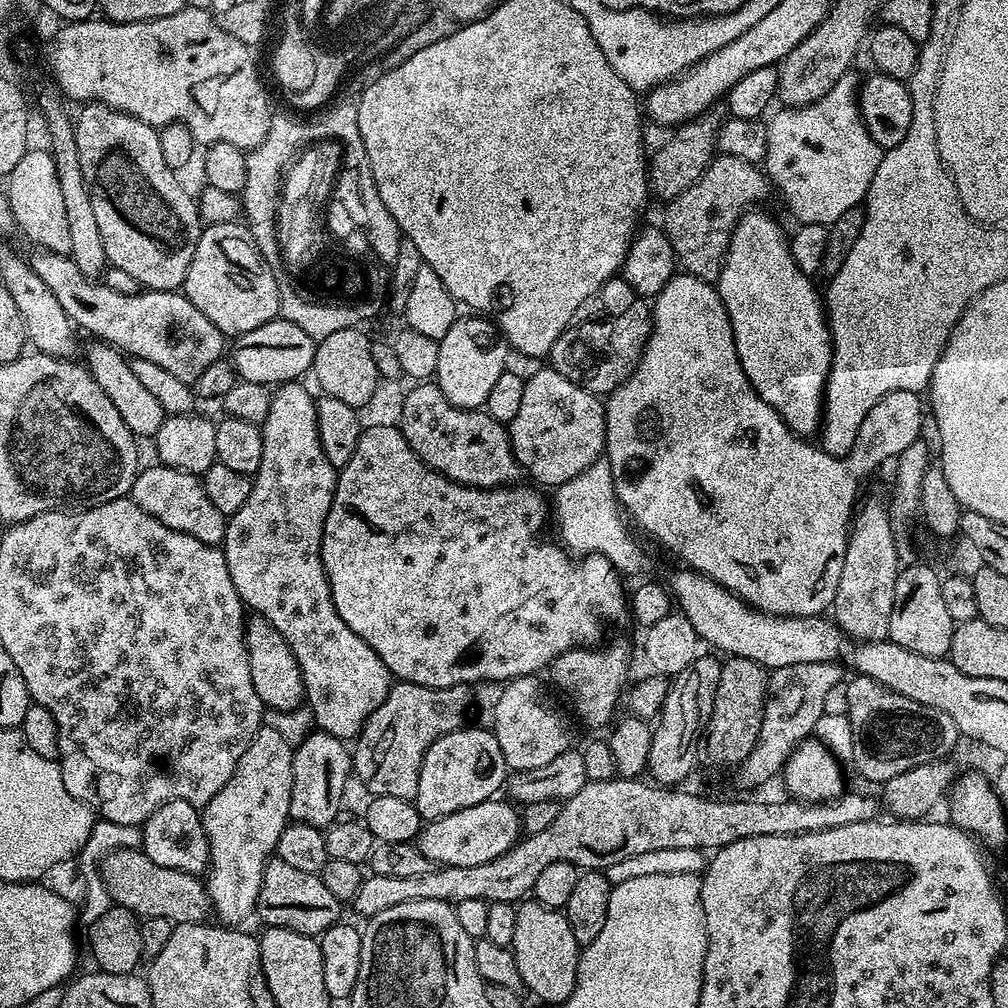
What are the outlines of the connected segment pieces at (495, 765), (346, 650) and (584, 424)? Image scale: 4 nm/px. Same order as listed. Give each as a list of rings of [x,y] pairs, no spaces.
[[[465,726],[438,738],[430,750],[426,750],[422,770],[418,774],[418,794],[415,798],[416,809],[421,821],[437,820],[446,814],[454,814],[458,810],[466,810],[466,806],[478,806],[478,802],[486,802],[497,795],[496,792],[505,787],[510,775],[510,769],[498,746],[498,738],[492,730],[484,726]]]
[[[300,382],[287,385],[288,400],[281,404],[279,401],[260,425],[262,466],[258,466],[252,480],[250,498],[246,498],[238,511],[227,517],[222,547],[230,570],[230,582],[234,582],[234,590],[238,590],[245,609],[257,616],[265,616],[270,626],[286,638],[290,650],[294,650],[294,658],[298,658],[298,666],[302,670],[304,698],[307,707],[312,709],[315,727],[334,738],[352,742],[363,730],[370,714],[382,706],[394,677],[382,658],[378,658],[378,654],[374,654],[374,650],[370,650],[370,646],[366,646],[366,642],[362,642],[362,638],[342,622],[332,601],[320,547],[326,514],[330,514],[330,502],[334,502],[338,470],[330,466],[320,445],[316,400],[302,385]]]
[[[544,366],[538,374],[525,380],[522,406],[507,425],[508,441],[521,469],[527,475],[529,472],[537,485],[558,486],[570,482],[574,474],[582,474],[590,462],[601,459],[606,452],[604,405],[605,401],[597,393],[558,374],[550,366]]]

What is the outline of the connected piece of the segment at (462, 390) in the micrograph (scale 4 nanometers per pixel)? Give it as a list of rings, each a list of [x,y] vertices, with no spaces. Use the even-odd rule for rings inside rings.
[[[480,314],[464,315],[456,319],[454,326],[439,340],[434,383],[454,406],[479,409],[486,402],[486,394],[490,394],[498,374],[505,372],[504,363],[510,348],[491,319]]]

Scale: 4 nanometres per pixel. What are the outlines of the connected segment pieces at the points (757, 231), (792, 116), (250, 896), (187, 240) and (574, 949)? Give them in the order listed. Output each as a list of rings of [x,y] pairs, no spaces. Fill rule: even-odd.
[[[749,210],[741,216],[736,224],[736,228],[732,231],[730,238],[730,246],[728,252],[724,256],[724,265],[720,271],[720,277],[714,281],[716,293],[722,298],[722,302],[728,311],[730,318],[730,326],[734,334],[734,346],[738,350],[738,362],[742,362],[742,370],[746,374],[746,378],[750,378],[750,382],[754,386],[754,390],[758,390],[758,394],[762,398],[762,402],[766,402],[770,406],[774,406],[774,410],[778,410],[778,414],[786,422],[786,426],[790,426],[790,430],[797,436],[812,438],[819,433],[822,417],[824,415],[824,387],[828,381],[828,371],[830,370],[830,362],[832,361],[832,331],[828,328],[828,318],[826,315],[826,304],[816,293],[813,277],[802,274],[802,270],[798,270],[798,266],[794,262],[794,258],[790,254],[790,246],[788,245],[789,237],[784,236],[784,232],[780,229],[780,224],[772,216],[767,216],[764,212],[756,212],[760,210]]]
[[[855,71],[845,72],[830,90],[818,102],[808,104],[805,108],[781,107],[781,112],[773,111],[768,125],[768,149],[762,168],[769,181],[784,191],[788,199],[788,208],[797,216],[800,224],[823,224],[831,226],[846,210],[863,205],[870,182],[874,182],[874,170],[878,170],[878,162],[885,154],[885,149],[870,138],[866,126],[862,122],[858,93],[862,83]]]
[[[261,726],[238,758],[230,782],[202,809],[210,861],[206,887],[212,912],[221,925],[243,925],[240,923],[256,911],[264,867],[273,859],[278,838],[290,823],[293,751],[293,745],[277,730]]]
[[[88,102],[83,105],[80,113],[75,113],[74,123],[76,125],[76,141],[78,142],[78,154],[82,162],[82,178],[86,178],[86,186],[90,190],[90,203],[94,205],[94,215],[98,221],[98,230],[102,233],[102,246],[106,246],[109,265],[118,270],[126,270],[126,274],[131,274],[140,283],[141,289],[154,292],[175,292],[183,289],[186,270],[190,270],[190,262],[194,258],[194,250],[198,246],[198,238],[202,231],[202,221],[197,201],[180,185],[177,173],[166,166],[166,158],[162,158],[162,142],[160,133],[151,124],[142,122],[125,112],[119,112],[113,108],[108,108],[104,104]]]
[[[528,898],[517,907],[517,929],[514,930],[512,953],[522,974],[522,982],[527,991],[532,991],[544,1004],[563,1006],[574,994],[578,978],[578,962],[582,947],[574,940],[570,922],[565,913],[555,908],[539,904],[534,898]]]

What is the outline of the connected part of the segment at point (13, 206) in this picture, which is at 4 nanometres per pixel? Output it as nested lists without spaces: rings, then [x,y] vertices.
[[[33,147],[10,170],[6,178],[8,205],[12,211],[12,221],[17,229],[24,231],[24,236],[37,249],[53,252],[59,256],[70,253],[70,226],[66,219],[66,206],[62,203],[62,189],[58,187],[56,163],[51,151]]]

